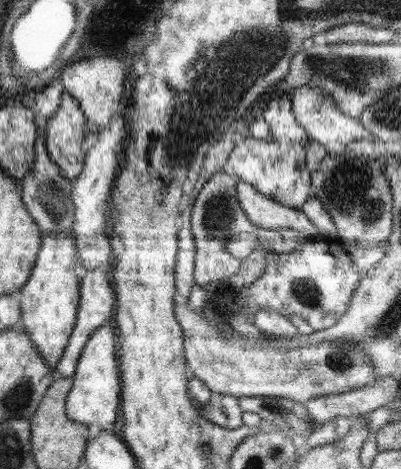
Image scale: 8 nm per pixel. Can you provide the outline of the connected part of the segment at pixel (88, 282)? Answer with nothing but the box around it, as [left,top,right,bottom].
[56,268,116,378]

